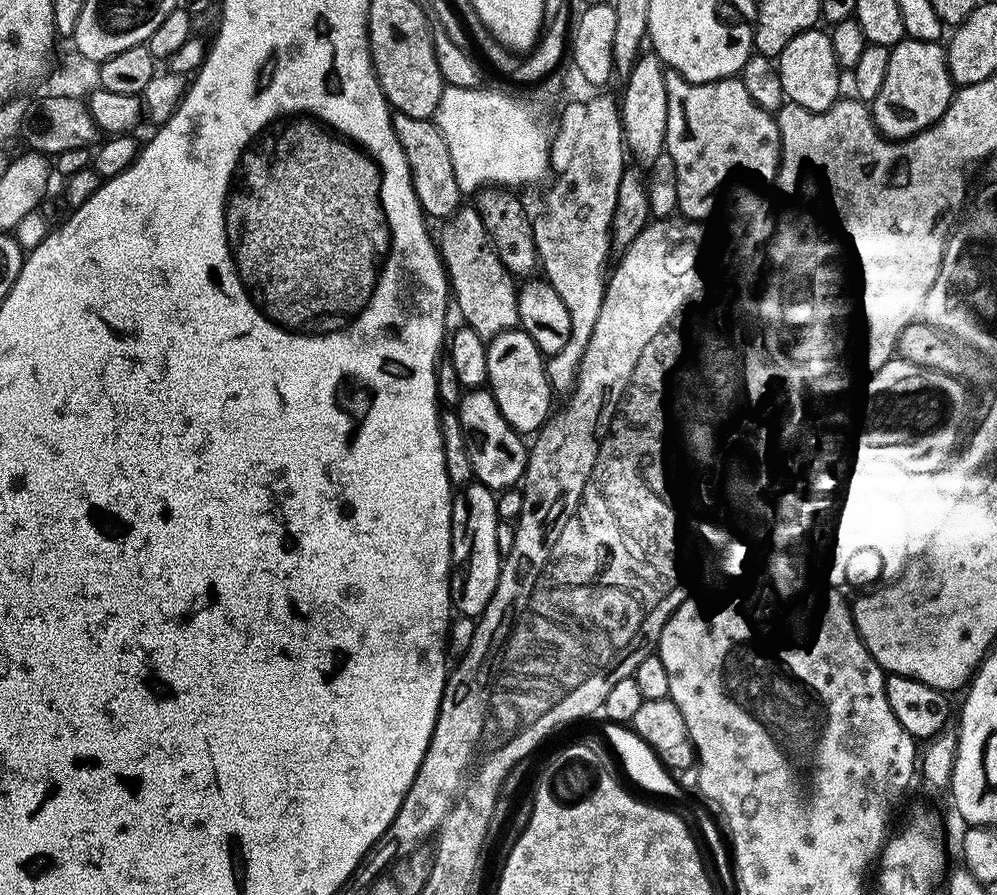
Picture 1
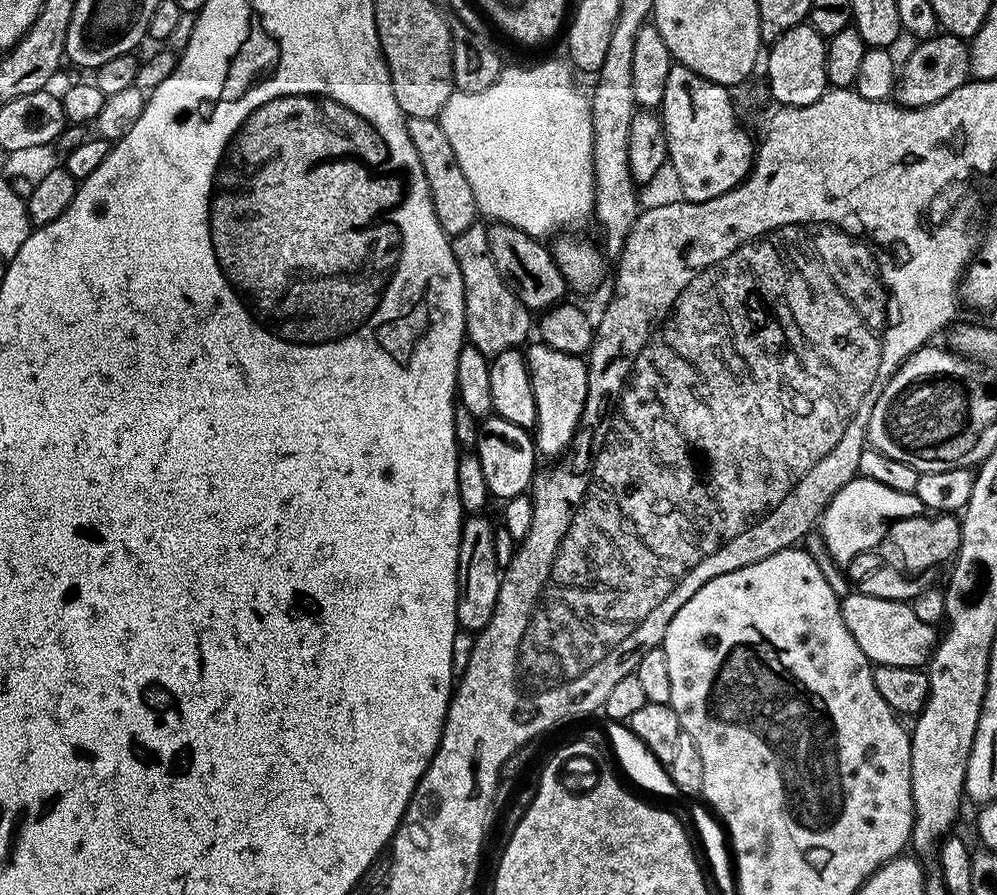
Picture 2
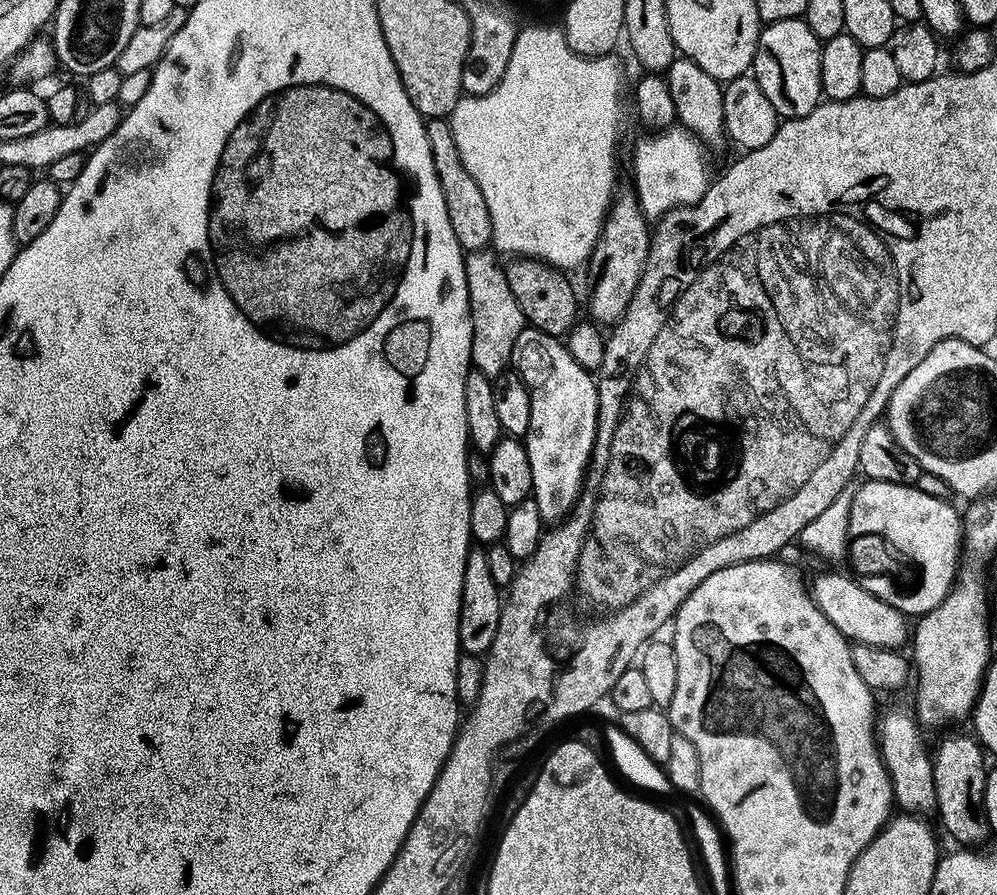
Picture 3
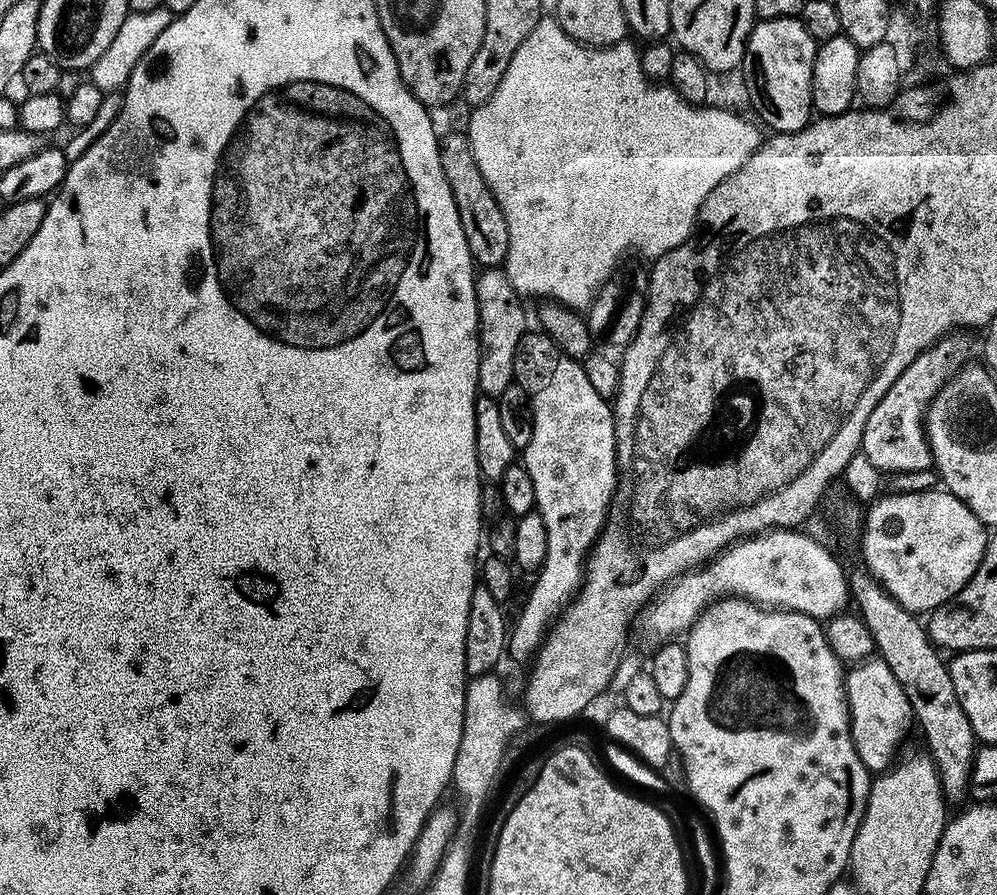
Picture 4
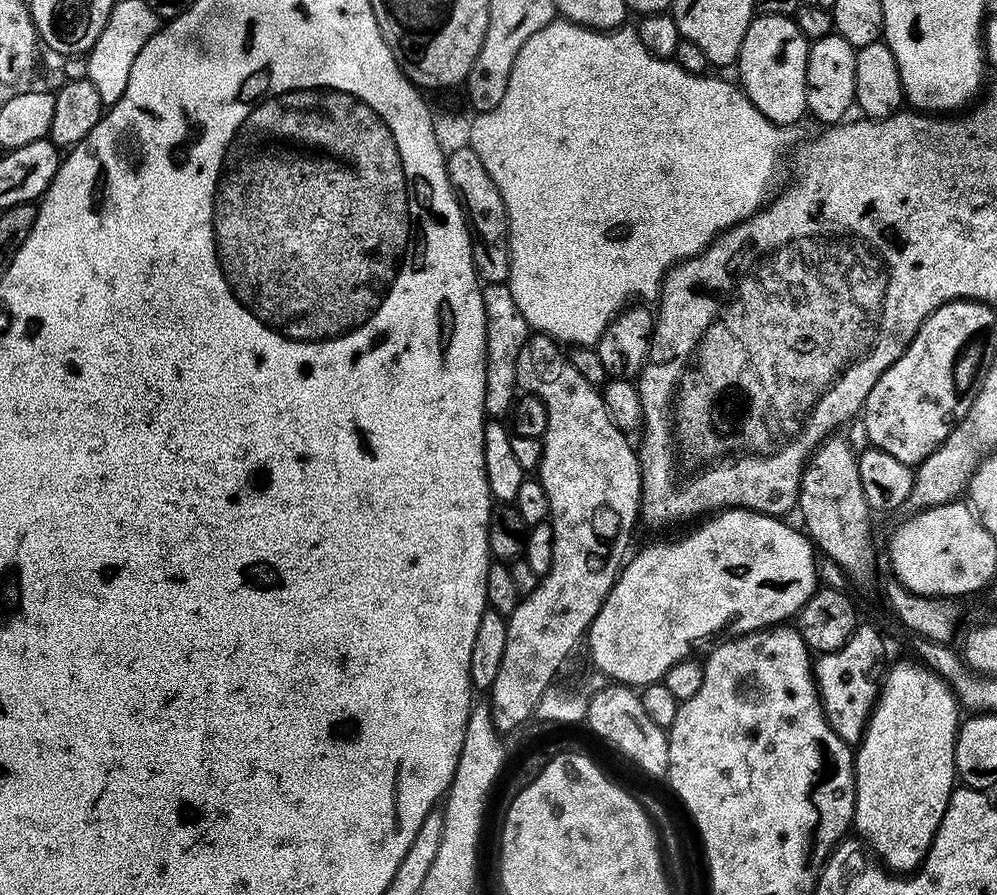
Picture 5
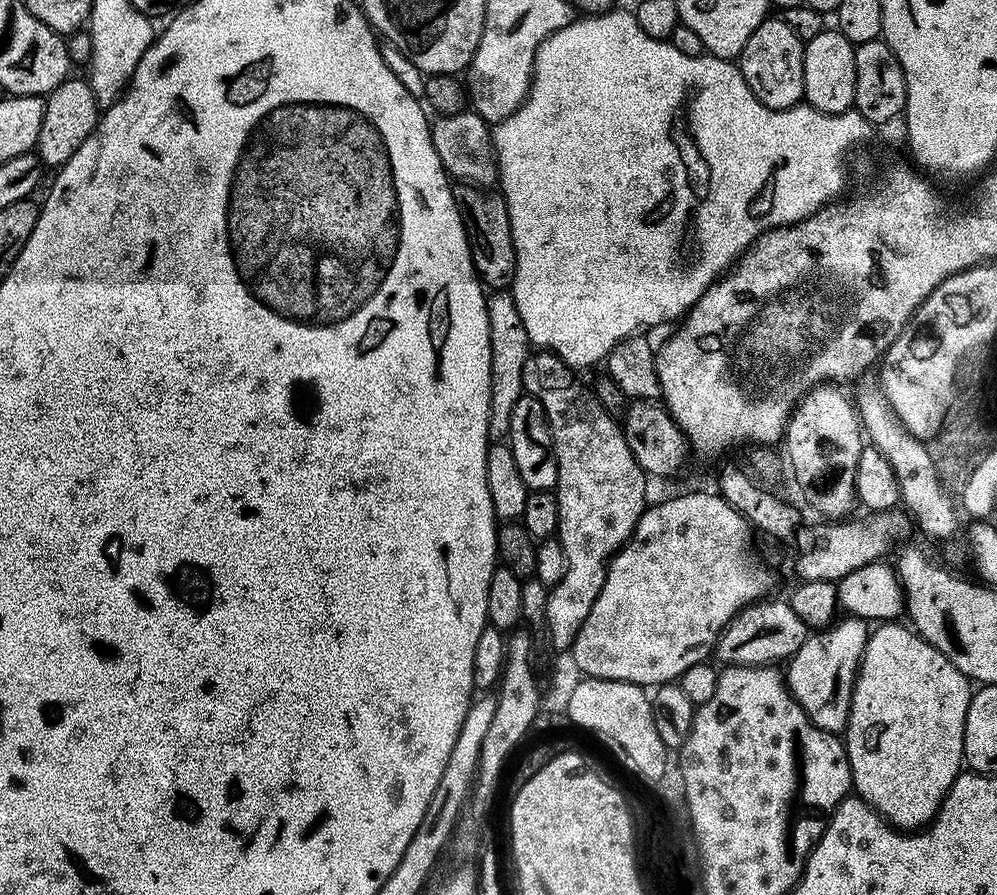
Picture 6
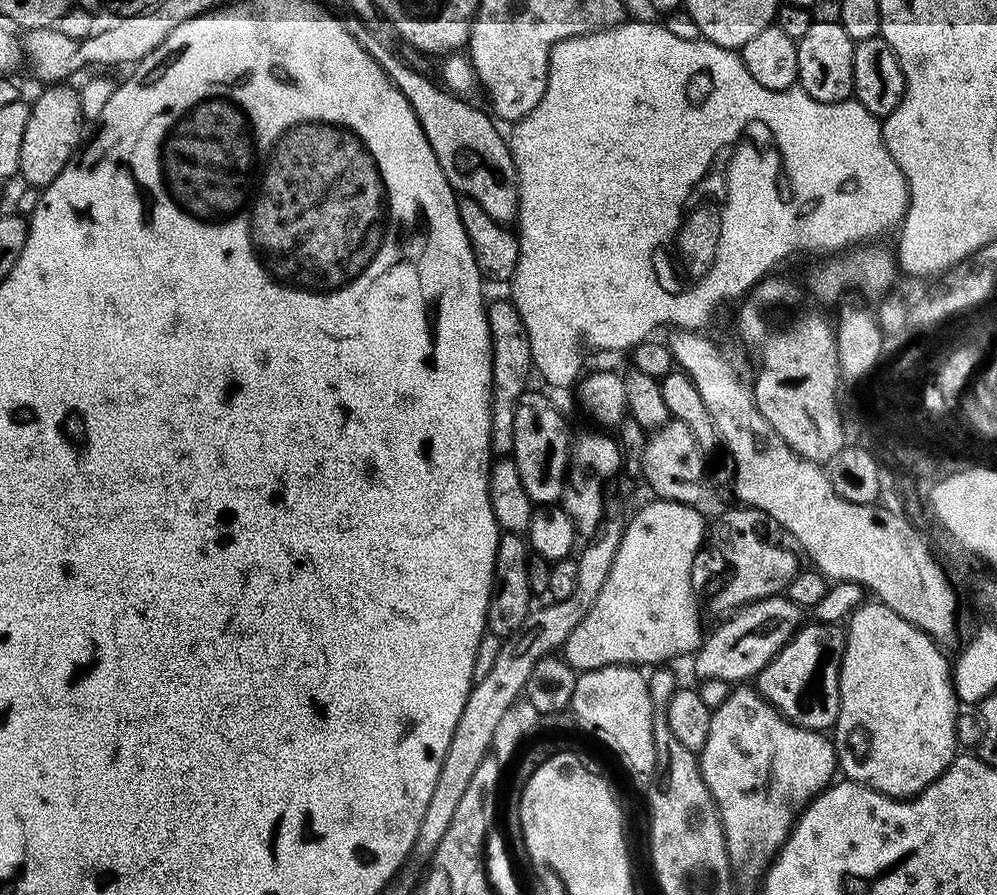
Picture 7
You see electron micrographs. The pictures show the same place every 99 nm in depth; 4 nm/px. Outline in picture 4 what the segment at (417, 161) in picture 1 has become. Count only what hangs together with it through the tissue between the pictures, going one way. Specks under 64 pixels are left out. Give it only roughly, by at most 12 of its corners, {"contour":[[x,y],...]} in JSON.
{"contour":[[463,131],[443,133],[442,174],[481,269],[501,267],[506,218]]}

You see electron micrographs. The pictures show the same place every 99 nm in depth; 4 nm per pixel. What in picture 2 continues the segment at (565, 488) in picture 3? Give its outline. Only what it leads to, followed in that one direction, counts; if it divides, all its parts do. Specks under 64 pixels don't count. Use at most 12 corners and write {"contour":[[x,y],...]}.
{"contour":[[527,345],[536,451],[559,457],[580,426],[588,367]]}

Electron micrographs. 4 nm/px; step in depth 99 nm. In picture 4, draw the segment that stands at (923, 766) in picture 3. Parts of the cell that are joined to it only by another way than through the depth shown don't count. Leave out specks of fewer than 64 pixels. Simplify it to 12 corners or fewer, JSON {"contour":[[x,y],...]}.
{"contour":[[884,660],[847,669],[848,729],[872,774],[891,768],[912,707]]}

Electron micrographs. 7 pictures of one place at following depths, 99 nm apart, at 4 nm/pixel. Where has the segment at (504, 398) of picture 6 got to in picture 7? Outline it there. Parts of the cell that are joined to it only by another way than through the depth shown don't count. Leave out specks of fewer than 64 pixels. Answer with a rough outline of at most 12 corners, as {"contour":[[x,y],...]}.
{"contour":[[511,299],[487,305],[492,451],[509,455],[514,414],[534,376]]}

